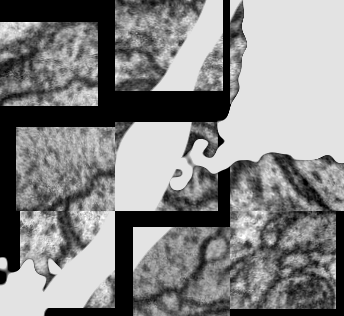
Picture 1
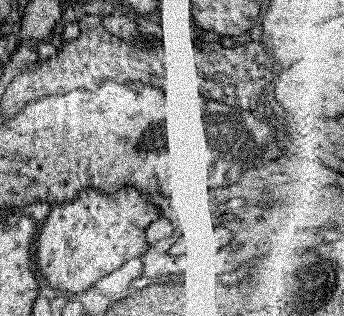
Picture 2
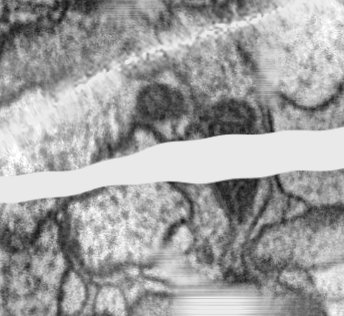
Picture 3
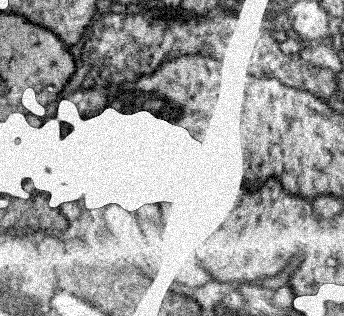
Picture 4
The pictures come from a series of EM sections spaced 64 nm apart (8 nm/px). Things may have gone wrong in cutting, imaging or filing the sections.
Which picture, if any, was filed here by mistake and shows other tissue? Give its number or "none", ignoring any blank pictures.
none

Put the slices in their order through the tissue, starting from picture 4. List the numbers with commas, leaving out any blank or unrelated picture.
4, 2, 1, 3

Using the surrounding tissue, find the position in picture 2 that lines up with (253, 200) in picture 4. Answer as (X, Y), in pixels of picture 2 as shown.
(104, 208)

